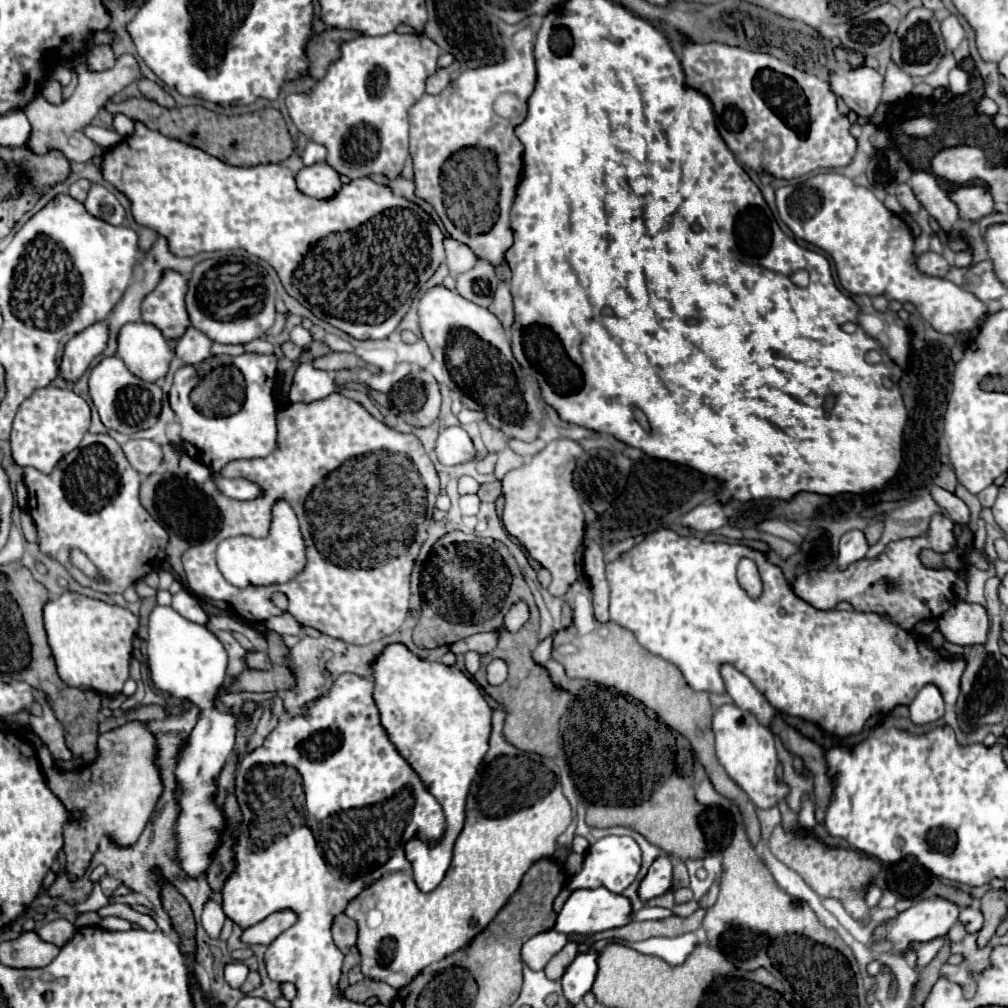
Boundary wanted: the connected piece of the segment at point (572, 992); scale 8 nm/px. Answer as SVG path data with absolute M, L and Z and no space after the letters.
M595 951L579 953L561 979L567 1001L569 1003L581 1001L583 995L591 991L595 975L597 975L597 953Z

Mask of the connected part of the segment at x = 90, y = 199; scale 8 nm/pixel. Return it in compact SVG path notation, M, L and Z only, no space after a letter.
M91 185L85 201L85 209L93 217L103 219L111 225L121 225L125 219L125 209L117 201L117 197L111 191L107 191L103 185Z

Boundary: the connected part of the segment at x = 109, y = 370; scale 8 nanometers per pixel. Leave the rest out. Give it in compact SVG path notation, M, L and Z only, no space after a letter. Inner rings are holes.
M105 357L91 369L89 393L103 425L119 433L137 433L149 429L157 423L161 413L161 387L135 377L119 357Z

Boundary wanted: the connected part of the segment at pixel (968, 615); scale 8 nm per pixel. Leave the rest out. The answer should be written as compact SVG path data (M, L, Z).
M957 601L939 617L939 631L955 645L981 645L987 641L987 611L983 605Z

